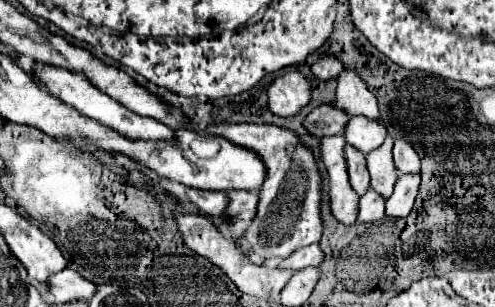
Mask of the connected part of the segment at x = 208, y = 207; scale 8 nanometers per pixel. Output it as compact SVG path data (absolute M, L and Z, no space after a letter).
M187 189L187 197L191 203L199 205L199 209L211 217L215 215L223 215L223 211L227 209L227 193L221 191L195 191L195 189Z

